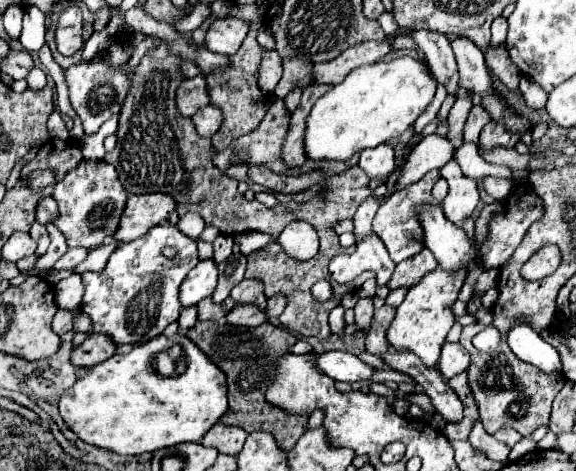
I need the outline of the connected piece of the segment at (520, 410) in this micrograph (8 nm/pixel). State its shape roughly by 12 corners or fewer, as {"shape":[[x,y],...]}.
{"shape":[[502,336],[490,354],[460,344],[484,430],[548,426],[560,376],[518,362]]}

